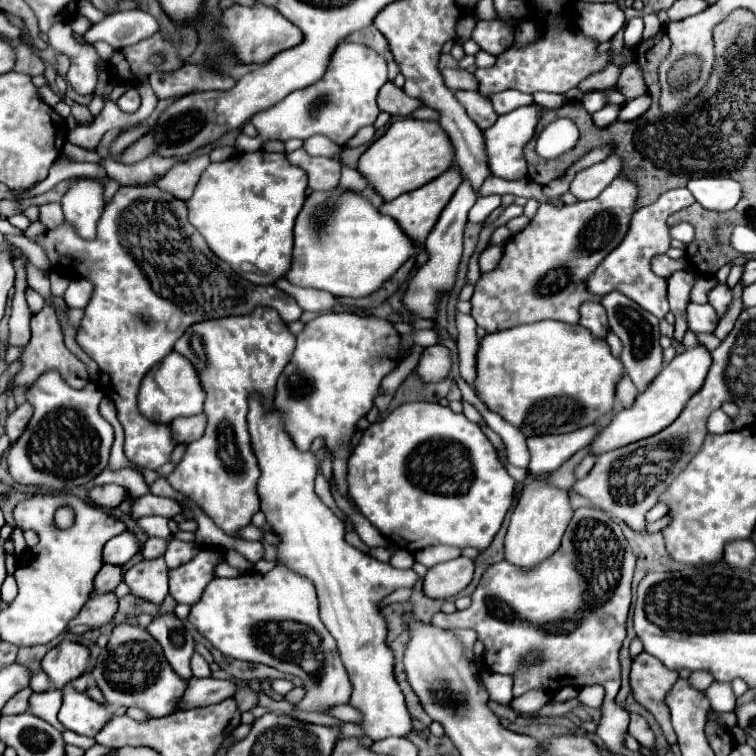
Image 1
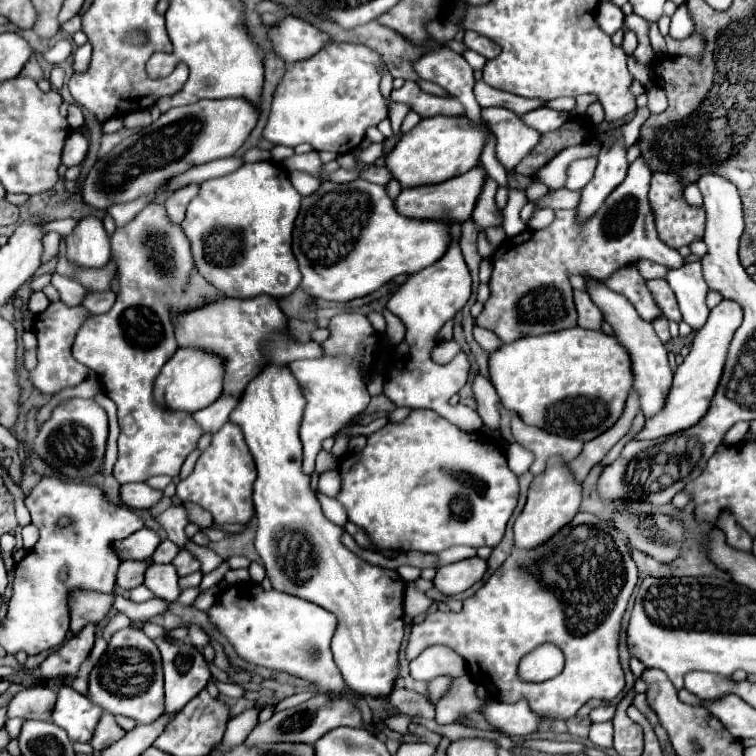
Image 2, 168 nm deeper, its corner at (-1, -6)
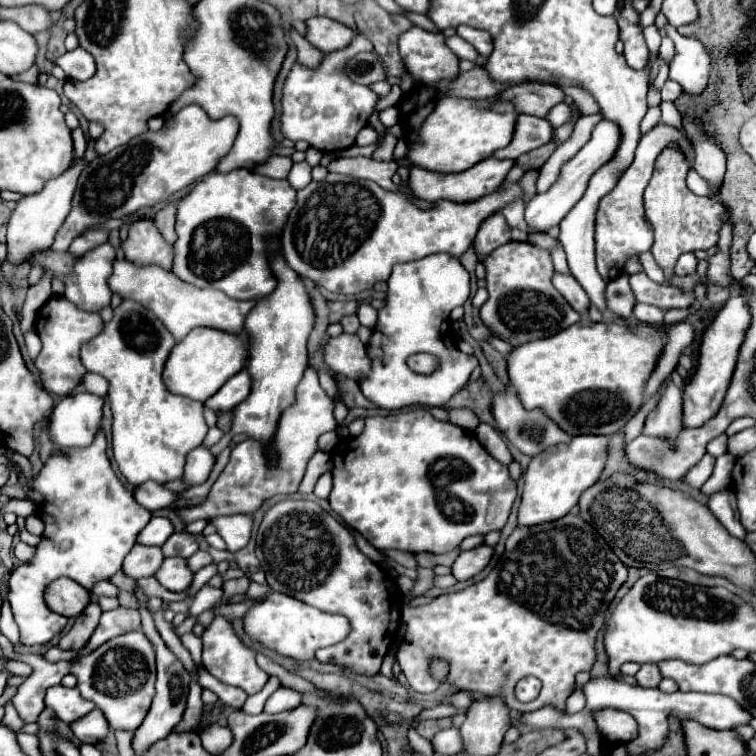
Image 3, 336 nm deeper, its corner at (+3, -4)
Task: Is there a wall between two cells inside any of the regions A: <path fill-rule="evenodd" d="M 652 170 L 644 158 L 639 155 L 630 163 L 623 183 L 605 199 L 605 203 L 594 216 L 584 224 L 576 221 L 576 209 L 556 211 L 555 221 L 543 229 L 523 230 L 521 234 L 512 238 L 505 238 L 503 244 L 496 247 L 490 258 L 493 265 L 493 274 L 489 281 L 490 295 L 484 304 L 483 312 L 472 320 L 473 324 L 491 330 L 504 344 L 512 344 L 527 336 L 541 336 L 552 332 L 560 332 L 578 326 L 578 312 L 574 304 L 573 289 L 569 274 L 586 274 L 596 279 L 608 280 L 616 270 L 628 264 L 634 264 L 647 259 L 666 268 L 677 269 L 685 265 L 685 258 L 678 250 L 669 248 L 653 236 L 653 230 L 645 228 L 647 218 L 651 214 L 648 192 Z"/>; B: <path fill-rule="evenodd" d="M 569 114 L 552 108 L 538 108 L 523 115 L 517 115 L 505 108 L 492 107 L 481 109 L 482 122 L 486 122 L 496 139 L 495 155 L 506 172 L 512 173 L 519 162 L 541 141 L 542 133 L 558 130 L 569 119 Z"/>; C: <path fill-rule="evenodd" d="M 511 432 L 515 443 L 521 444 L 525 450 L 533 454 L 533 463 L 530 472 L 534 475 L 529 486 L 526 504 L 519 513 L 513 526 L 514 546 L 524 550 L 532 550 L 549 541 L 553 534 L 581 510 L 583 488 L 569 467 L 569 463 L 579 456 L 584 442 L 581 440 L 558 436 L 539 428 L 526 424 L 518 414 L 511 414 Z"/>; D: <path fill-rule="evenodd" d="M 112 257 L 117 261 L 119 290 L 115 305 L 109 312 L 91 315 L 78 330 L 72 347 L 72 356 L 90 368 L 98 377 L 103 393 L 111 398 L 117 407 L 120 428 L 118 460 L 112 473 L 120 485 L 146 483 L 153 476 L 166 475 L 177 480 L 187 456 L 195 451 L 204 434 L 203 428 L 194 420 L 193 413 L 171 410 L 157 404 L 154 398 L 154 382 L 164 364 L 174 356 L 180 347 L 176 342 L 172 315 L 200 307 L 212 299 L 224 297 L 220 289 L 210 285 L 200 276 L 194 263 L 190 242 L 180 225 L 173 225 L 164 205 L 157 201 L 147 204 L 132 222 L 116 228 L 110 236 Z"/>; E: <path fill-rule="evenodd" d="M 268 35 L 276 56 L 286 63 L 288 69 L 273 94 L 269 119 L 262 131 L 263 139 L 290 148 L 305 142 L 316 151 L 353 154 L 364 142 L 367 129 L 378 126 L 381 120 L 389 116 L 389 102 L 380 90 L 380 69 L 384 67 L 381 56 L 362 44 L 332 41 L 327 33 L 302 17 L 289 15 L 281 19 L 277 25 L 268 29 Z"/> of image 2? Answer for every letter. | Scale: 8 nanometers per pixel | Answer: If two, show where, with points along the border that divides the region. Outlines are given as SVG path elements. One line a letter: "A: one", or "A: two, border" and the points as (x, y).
A: one
B: two, border (520, 115), (519, 117), (525, 123), (541, 133)
C: two, border (568, 463), (560, 455), (555, 454), (545, 464), (545, 469), (534, 475)
D: one
E: two, border (332, 42), (328, 42), (314, 54), (288, 66)

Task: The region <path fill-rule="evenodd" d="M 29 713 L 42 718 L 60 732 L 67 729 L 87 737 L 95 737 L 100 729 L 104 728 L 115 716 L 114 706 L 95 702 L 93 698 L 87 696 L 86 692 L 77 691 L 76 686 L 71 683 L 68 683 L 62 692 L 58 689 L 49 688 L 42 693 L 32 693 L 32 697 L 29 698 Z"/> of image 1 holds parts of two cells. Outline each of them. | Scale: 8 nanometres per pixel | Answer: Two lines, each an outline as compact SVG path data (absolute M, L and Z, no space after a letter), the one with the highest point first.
M74 684L63 688L63 702L58 721L65 729L82 736L95 737L115 716L114 706L99 704L87 693L80 693Z
M49 688L42 693L32 693L29 698L29 713L48 722L56 730L63 732L65 727L58 721L58 714L63 702L63 693L58 689Z

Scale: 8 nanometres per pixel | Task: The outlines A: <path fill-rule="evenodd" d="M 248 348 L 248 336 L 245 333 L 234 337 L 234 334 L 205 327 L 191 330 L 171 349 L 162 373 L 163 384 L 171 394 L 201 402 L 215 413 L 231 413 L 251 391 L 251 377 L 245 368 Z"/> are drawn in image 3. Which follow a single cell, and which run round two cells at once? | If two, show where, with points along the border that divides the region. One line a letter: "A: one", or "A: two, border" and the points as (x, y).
A: two, border (245, 368), (232, 375), (203, 403)

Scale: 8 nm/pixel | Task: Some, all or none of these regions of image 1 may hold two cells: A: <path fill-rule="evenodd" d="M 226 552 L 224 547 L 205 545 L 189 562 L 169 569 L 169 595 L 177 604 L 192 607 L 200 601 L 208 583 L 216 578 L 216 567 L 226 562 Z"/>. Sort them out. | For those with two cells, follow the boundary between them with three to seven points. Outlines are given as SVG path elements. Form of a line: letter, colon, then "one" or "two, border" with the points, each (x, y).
A: one

